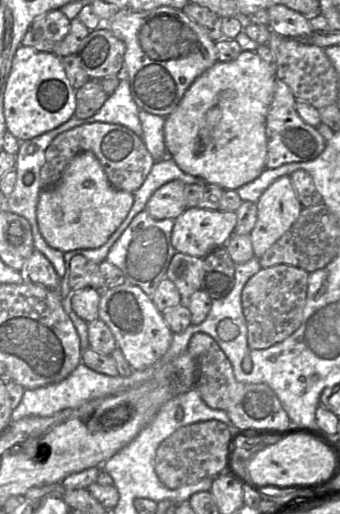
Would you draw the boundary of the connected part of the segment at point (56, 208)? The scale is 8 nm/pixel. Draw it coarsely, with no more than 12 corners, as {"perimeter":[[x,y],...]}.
{"perimeter":[[96,156],[40,192],[37,224],[61,252],[97,249],[133,205]]}

